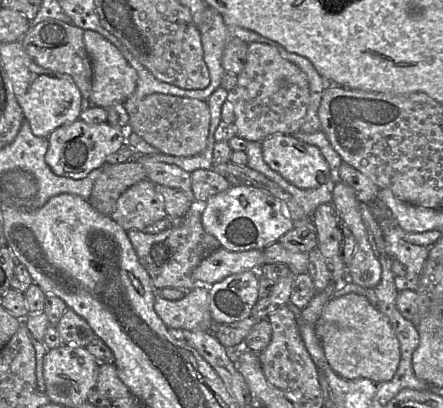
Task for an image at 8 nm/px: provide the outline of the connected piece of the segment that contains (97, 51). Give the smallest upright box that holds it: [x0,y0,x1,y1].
[83,30,136,108]

